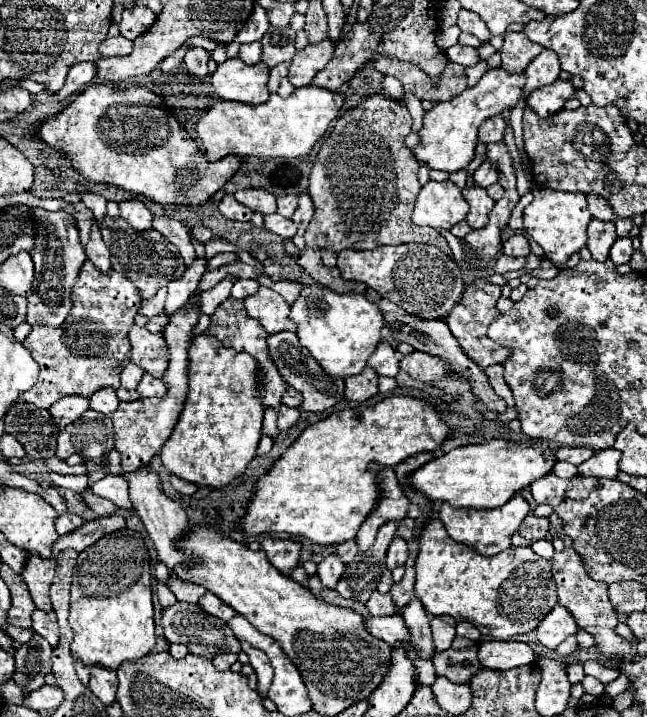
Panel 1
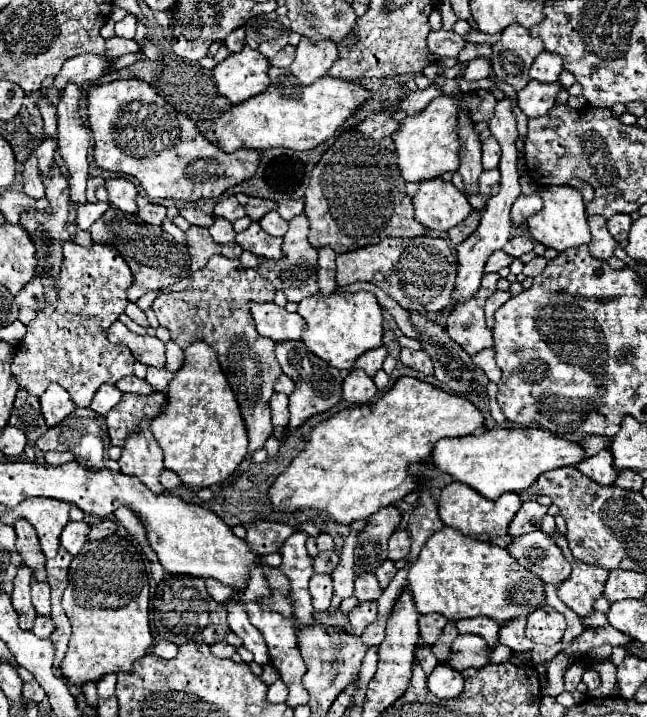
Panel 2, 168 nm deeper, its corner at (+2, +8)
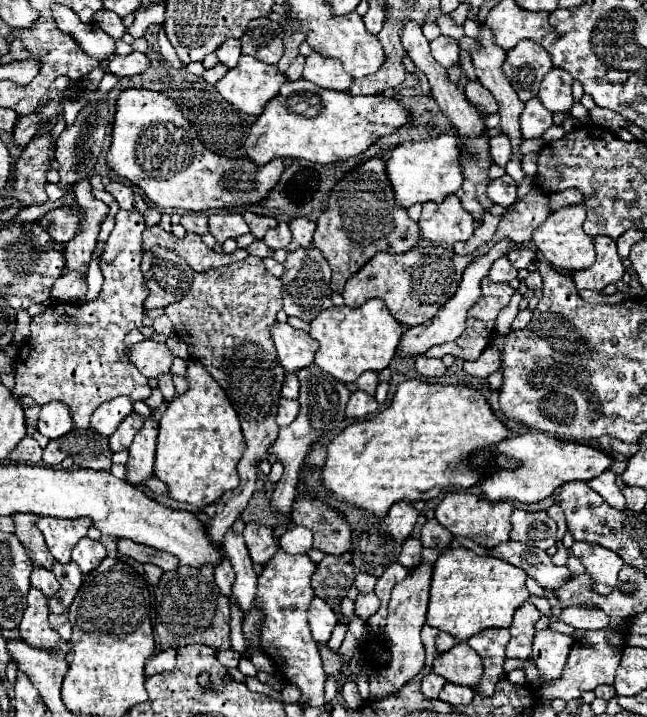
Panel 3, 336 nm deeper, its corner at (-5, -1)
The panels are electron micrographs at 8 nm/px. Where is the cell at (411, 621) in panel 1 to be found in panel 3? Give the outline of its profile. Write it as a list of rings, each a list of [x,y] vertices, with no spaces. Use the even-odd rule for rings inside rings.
[[[428,673],[424,679],[422,679],[422,693],[430,699],[438,699],[438,693],[442,689],[442,685],[446,683],[446,679],[442,679],[442,675],[438,673]]]

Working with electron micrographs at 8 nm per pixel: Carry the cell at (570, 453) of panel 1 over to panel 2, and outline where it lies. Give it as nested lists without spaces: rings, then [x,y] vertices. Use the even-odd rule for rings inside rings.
[[[589,436],[589,438],[585,438],[585,440],[581,442],[581,446],[583,446],[583,450],[585,450],[589,456],[595,456],[599,450],[607,448],[609,442],[611,442],[609,436]]]

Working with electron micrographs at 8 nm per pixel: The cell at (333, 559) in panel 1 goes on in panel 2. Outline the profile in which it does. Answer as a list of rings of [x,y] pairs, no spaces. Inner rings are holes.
[[[313,574],[309,580],[309,594],[313,600],[315,612],[325,612],[333,596],[333,582],[327,574]]]

